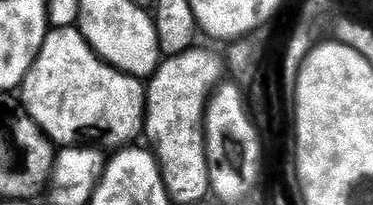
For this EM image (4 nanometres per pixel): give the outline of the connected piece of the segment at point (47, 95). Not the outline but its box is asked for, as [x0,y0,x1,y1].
[18,26,145,148]

